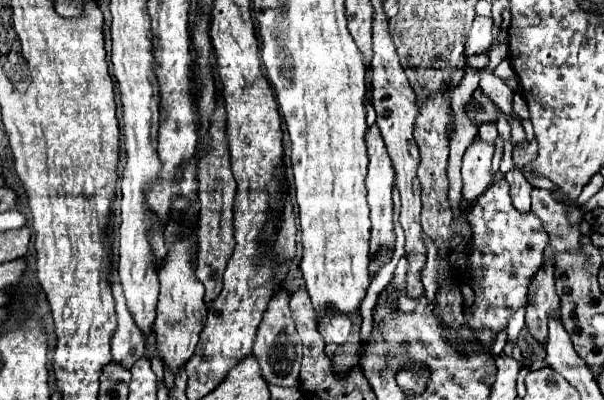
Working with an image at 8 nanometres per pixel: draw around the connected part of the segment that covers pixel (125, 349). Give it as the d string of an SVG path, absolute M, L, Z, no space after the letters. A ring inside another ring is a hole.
M114 283L112 297L116 301L116 317L118 325L112 335L110 347L112 347L112 361L130 369L142 355L144 355L144 335L138 333L136 323L130 319L126 311L126 299L122 299L122 287Z

